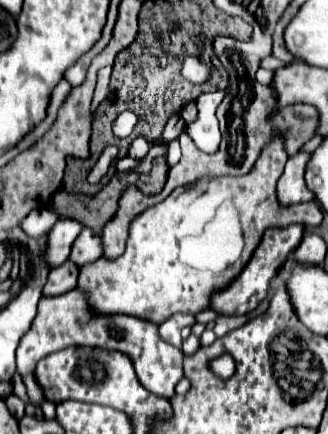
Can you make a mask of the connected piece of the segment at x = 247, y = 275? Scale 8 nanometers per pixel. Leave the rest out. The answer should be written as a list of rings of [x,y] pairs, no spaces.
[[[300,223],[282,227],[282,229],[276,229],[276,227],[266,229],[260,245],[256,247],[250,263],[244,267],[240,277],[236,277],[236,281],[232,281],[232,285],[228,289],[224,289],[212,297],[212,309],[216,309],[220,315],[244,315],[244,313],[250,313],[252,309],[256,309],[256,305],[260,305],[260,301],[264,301],[268,297],[270,281],[280,271],[280,265],[284,265],[284,261],[290,257],[290,253],[300,245],[302,235],[304,235],[304,225],[300,225]]]

